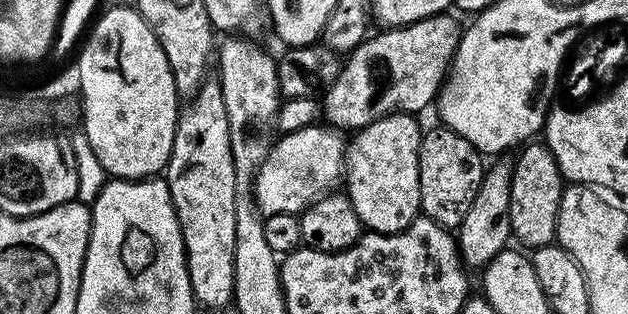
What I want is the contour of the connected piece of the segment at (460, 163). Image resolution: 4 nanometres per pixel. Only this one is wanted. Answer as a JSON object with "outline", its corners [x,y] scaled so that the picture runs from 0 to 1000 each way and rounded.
{"outline":[[[710,408],[680,414],[667,471],[670,669],[699,720],[728,726],[753,650],[772,551],[772,503],[747,446]]]}

